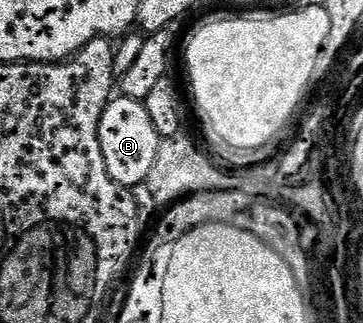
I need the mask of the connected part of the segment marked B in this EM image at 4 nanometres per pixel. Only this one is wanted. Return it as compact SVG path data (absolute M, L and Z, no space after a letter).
M122 96L112 97L101 116L99 139L101 156L105 156L105 168L109 176L122 186L142 187L149 176L149 168L153 168L153 160L157 160L161 141L157 128L153 128L146 102Z

